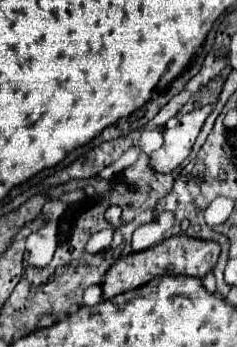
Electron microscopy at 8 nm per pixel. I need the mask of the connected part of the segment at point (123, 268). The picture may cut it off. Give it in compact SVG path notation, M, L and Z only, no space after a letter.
M173 235L155 247L149 247L145 251L131 253L127 257L117 259L105 275L103 297L111 299L113 295L119 295L129 289L137 289L137 287L145 285L147 281L161 277L161 275L203 277L205 273L209 273L215 267L219 253L221 253L221 245L217 241L203 241L203 239L195 239L195 237L187 237L187 235Z

